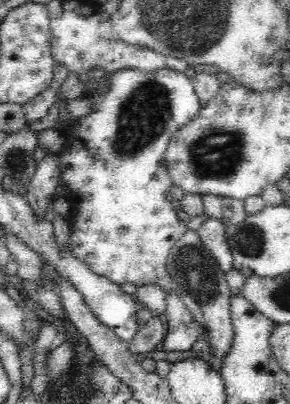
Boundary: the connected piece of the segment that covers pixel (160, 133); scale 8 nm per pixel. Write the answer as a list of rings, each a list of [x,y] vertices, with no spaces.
[[[161,69],[153,74],[141,74],[135,70],[119,70],[111,76],[111,83],[113,83],[113,90],[105,96],[93,96],[91,97],[92,111],[83,116],[81,119],[73,121],[69,126],[63,128],[63,133],[73,131],[73,134],[79,139],[72,139],[69,143],[69,152],[61,158],[61,181],[67,184],[70,194],[71,204],[71,216],[73,217],[75,228],[70,233],[70,244],[72,245],[73,253],[80,259],[81,262],[85,262],[87,266],[91,267],[95,273],[106,276],[115,281],[115,283],[122,285],[124,282],[131,282],[135,286],[143,286],[147,283],[159,284],[169,293],[171,297],[167,300],[167,308],[165,314],[165,324],[167,325],[167,332],[160,348],[164,348],[168,351],[179,350],[179,352],[188,350],[194,343],[195,337],[199,334],[199,327],[191,321],[191,317],[184,309],[181,302],[178,301],[176,293],[172,290],[173,285],[171,284],[170,276],[166,271],[167,262],[171,255],[173,246],[180,240],[183,234],[187,233],[185,222],[181,221],[176,212],[173,210],[170,200],[168,199],[169,190],[173,186],[171,179],[166,171],[166,164],[164,163],[164,150],[167,148],[167,142],[170,141],[172,134],[175,134],[182,126],[185,126],[189,121],[193,120],[202,109],[201,99],[198,98],[195,87],[192,85],[190,78],[185,73],[177,72],[173,69]]]

